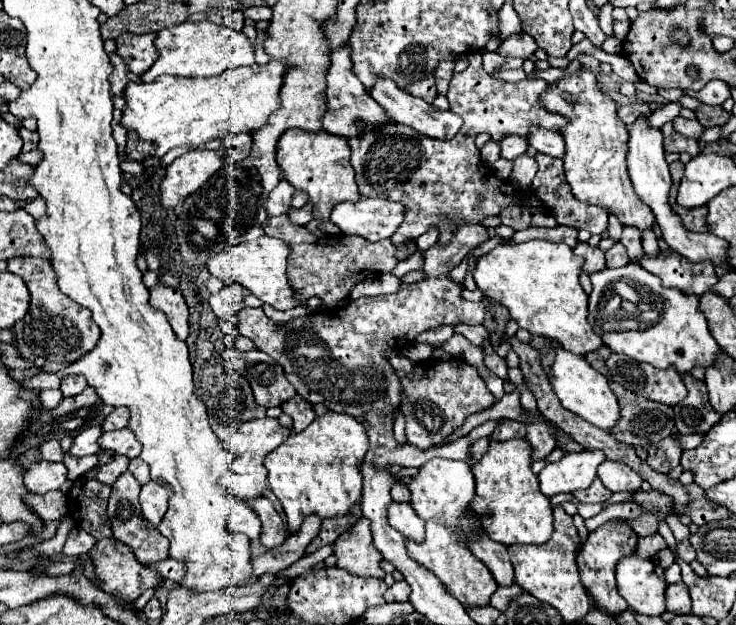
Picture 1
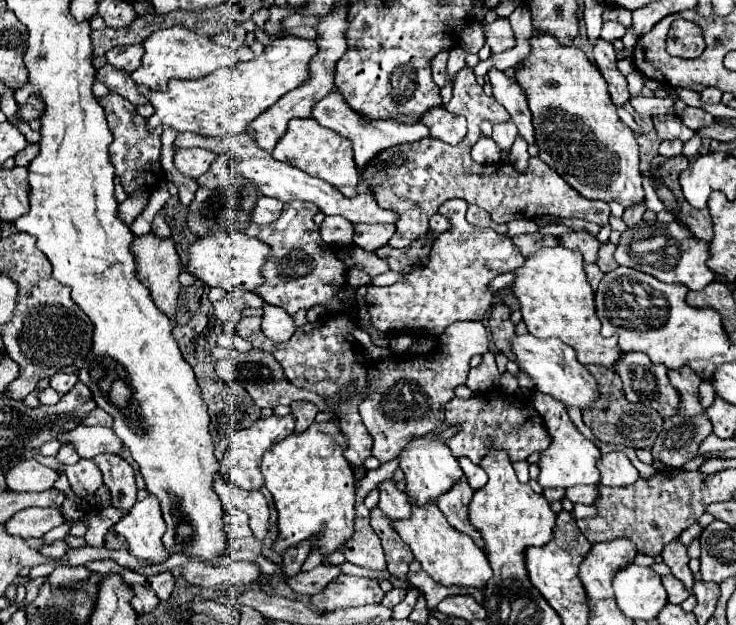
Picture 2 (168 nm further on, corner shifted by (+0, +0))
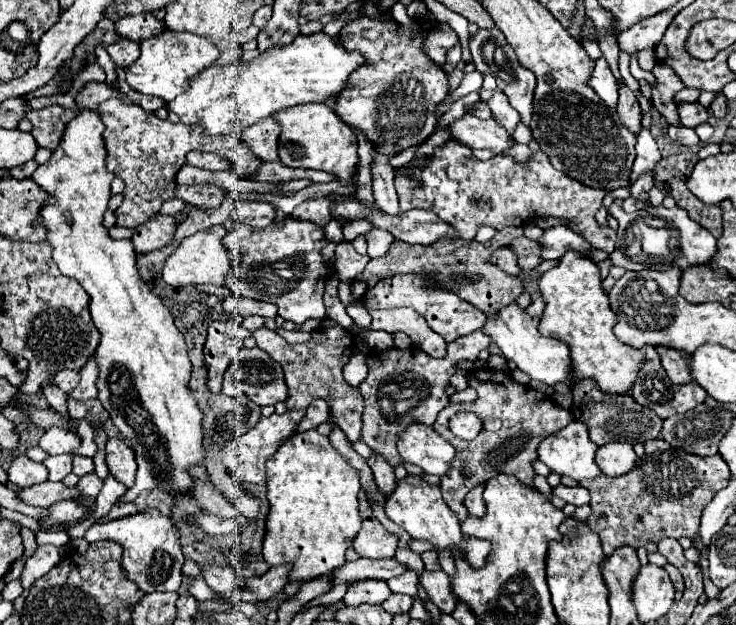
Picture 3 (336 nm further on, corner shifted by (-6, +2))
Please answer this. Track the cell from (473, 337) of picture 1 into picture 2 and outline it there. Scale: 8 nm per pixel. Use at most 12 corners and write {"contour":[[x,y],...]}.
{"contour":[[457,321],[439,351],[369,369],[359,405],[373,457],[391,461],[445,423],[483,323]]}

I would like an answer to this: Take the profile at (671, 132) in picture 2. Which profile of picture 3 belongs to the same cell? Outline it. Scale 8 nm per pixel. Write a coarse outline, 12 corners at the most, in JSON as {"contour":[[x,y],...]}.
{"contour":[[665,63],[651,73],[651,105],[677,125],[675,93],[685,85]]}

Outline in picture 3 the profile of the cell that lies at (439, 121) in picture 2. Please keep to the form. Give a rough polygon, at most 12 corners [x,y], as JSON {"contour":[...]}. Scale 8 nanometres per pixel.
{"contour":[[469,113],[449,131],[471,149],[507,155],[513,137],[495,123]]}

